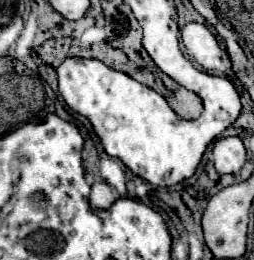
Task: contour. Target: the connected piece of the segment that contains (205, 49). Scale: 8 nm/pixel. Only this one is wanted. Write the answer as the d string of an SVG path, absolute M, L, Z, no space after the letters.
M187 23L181 31L183 45L205 71L213 71L221 65L221 49L215 35L203 23Z

